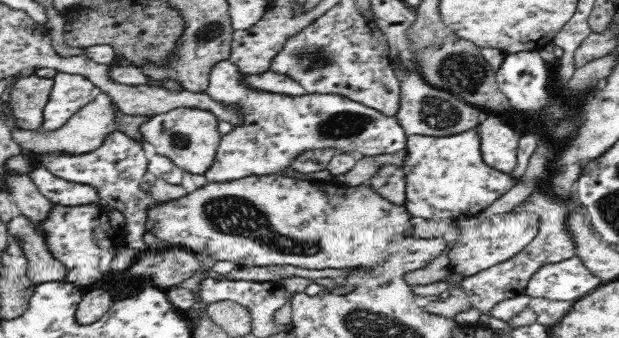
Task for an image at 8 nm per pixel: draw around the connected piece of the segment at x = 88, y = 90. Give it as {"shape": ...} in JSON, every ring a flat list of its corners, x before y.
{"shape":[[58,71,55,77,49,101,43,112,40,131,55,131,61,129,81,107,91,103,101,89,89,81,83,74]]}

